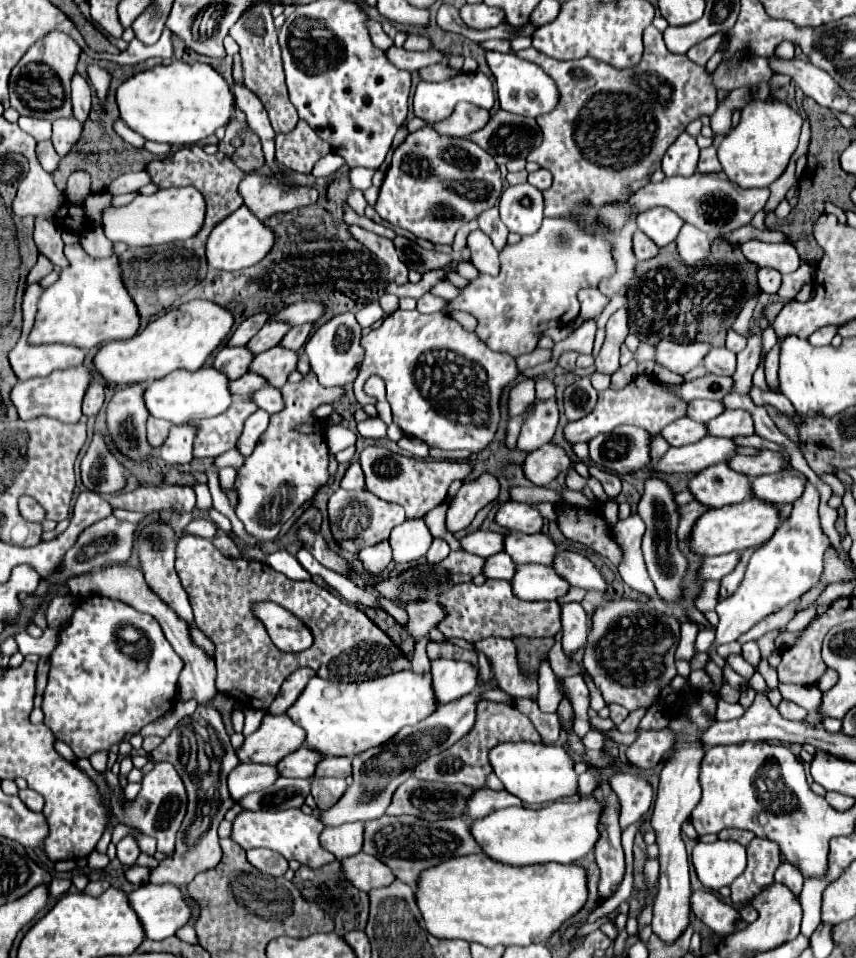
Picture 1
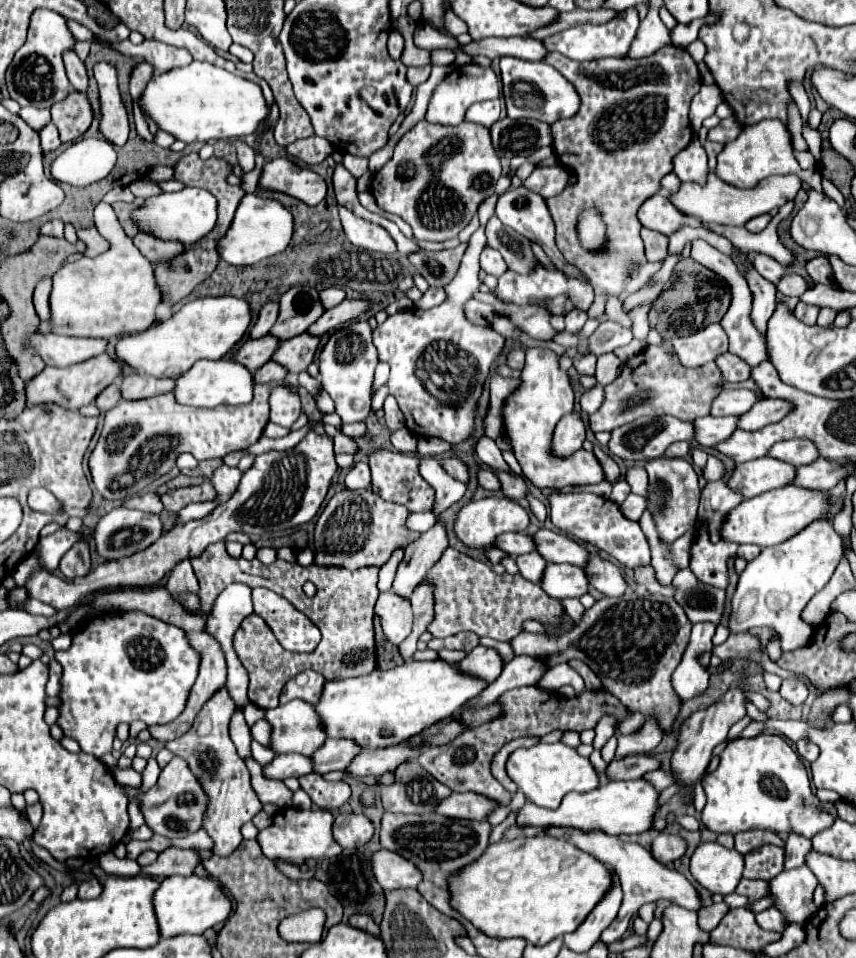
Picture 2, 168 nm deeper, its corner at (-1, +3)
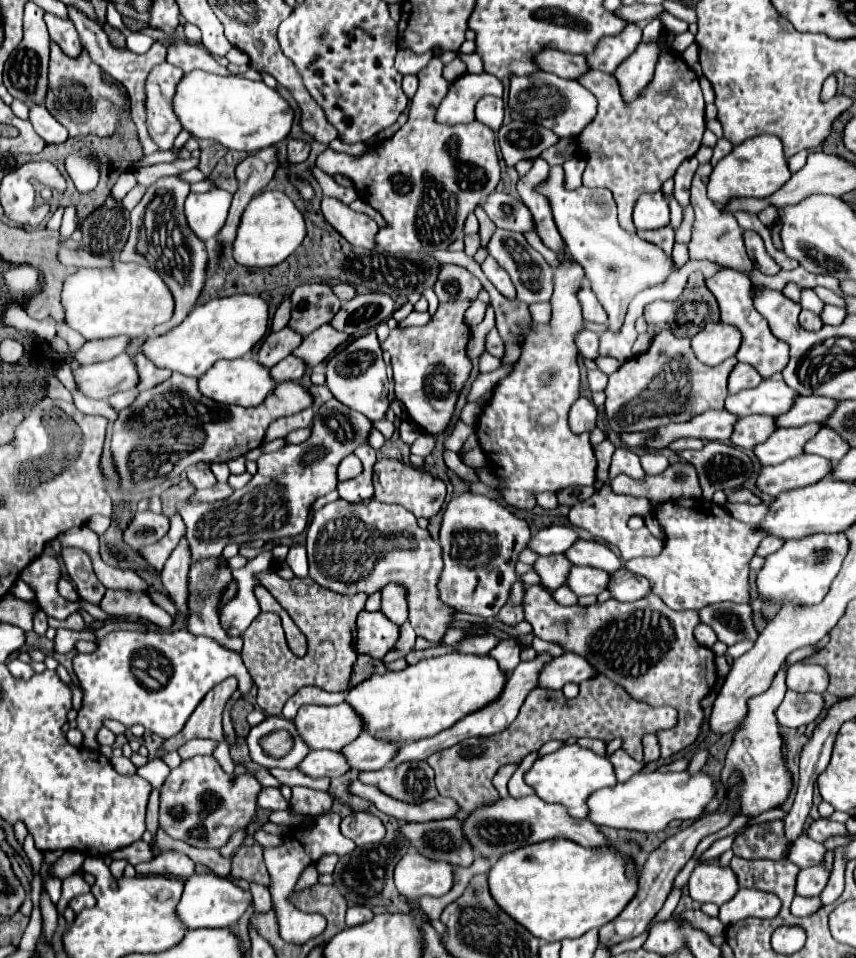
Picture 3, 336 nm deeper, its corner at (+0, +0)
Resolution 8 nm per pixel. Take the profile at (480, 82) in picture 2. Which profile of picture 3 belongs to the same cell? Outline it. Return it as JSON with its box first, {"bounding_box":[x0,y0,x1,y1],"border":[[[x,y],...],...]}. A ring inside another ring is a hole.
{"bounding_box":[437,74,503,124],"border":[[[463,74],[449,84],[449,92],[437,108],[437,122],[467,124],[475,120],[475,104],[487,96],[503,96],[503,84],[491,74]]]}

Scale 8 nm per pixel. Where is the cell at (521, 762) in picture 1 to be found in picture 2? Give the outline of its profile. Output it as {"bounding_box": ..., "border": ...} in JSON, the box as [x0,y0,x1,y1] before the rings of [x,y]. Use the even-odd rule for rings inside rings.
{"bounding_box":[506,743,598,809],"border":[[[536,743],[530,749],[516,749],[506,761],[506,771],[528,801],[546,809],[556,809],[562,797],[570,791],[586,793],[598,787],[598,773],[590,765],[590,761],[586,757],[580,757],[576,749],[564,743]]]}

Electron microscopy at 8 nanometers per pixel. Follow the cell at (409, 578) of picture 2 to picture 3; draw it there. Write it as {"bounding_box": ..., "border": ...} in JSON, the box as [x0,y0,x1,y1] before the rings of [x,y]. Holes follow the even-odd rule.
{"bounding_box":[381,584,407,626],"border":[[[391,584],[385,586],[381,592],[381,612],[385,618],[401,626],[407,620],[407,594],[401,586]]]}

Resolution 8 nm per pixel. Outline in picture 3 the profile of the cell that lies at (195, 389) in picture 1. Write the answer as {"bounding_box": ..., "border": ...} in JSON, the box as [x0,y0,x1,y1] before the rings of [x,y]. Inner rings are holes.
{"bounding_box":[199,358,277,406],"border":[[[235,358],[235,360],[219,360],[215,366],[199,378],[199,390],[221,402],[221,404],[239,404],[239,406],[259,406],[273,390],[277,382],[271,378],[267,366],[261,366],[255,358]]]}

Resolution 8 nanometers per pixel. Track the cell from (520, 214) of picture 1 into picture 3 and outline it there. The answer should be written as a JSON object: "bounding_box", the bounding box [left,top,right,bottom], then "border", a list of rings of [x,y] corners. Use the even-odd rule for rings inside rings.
{"bounding_box":[481,192,533,232],"border":[[[493,192],[487,196],[485,202],[481,202],[481,208],[487,212],[487,216],[493,220],[497,228],[513,232],[533,230],[533,218],[527,206],[509,194]]]}

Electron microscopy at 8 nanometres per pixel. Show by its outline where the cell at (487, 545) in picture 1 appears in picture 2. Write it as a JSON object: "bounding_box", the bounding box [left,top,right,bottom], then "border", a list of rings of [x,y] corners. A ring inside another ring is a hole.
{"bounding_box":[496,533,534,557],"border":[[[504,533],[504,535],[500,535],[500,539],[496,539],[496,547],[500,551],[512,555],[512,557],[534,551],[534,543],[532,543],[530,535],[522,535],[522,533]]]}

